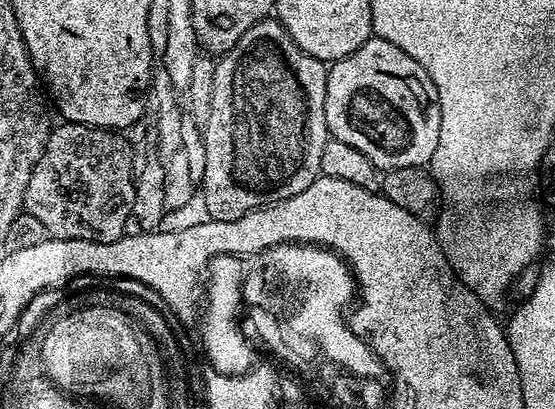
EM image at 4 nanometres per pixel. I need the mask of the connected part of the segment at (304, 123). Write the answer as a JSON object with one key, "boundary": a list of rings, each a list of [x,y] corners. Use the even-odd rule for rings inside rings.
{"boundary":[[[275,17],[263,19],[258,25],[246,29],[242,37],[226,54],[219,56],[216,72],[214,73],[214,97],[210,97],[208,106],[208,120],[202,125],[206,147],[206,169],[204,179],[198,183],[199,190],[206,197],[206,209],[210,209],[212,221],[234,221],[259,207],[267,207],[269,203],[277,203],[286,197],[294,197],[294,193],[302,193],[302,189],[310,189],[310,185],[320,175],[320,162],[322,161],[322,145],[330,138],[326,125],[326,81],[328,80],[328,67],[320,59],[310,57],[286,33],[280,20]]]}

